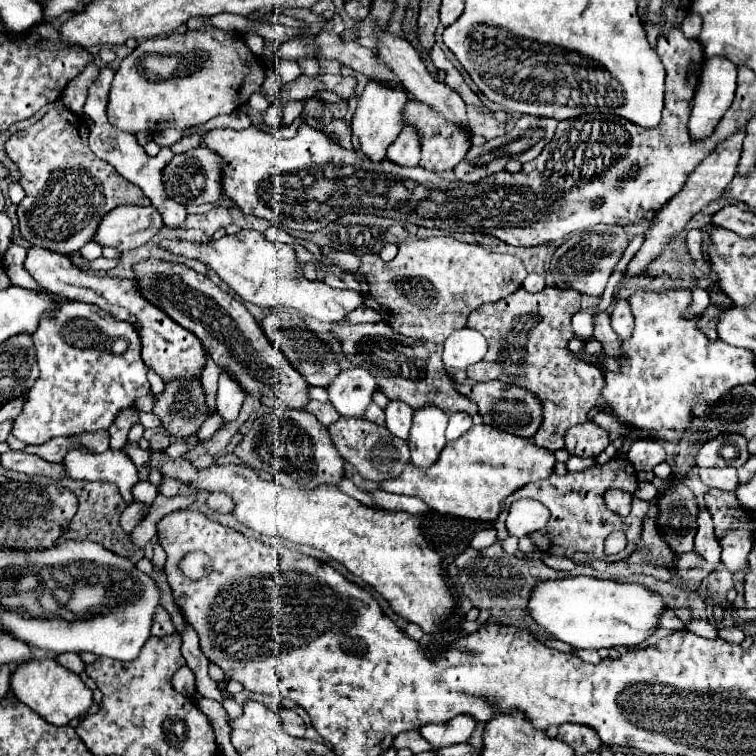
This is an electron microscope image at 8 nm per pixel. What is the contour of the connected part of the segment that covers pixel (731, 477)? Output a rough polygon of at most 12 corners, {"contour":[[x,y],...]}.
{"contour":[[699,468],[699,476],[709,488],[733,492],[737,470]]}

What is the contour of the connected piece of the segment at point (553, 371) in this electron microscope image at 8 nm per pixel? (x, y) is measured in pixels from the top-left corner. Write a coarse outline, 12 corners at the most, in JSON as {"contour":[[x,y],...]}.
{"contour":[[519,288],[473,310],[489,342],[469,366],[543,404],[533,440],[551,452],[605,386],[575,358],[579,292]]}

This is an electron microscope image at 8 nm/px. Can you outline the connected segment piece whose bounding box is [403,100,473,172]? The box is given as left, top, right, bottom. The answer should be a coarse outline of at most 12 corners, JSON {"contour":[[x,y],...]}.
{"contour":[[409,100],[403,124],[421,138],[419,166],[453,170],[473,132]]}

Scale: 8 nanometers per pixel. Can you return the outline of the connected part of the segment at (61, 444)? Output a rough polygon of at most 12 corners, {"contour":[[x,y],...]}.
{"contour":[[53,438],[41,446],[27,446],[45,462],[61,462],[71,438]]}

